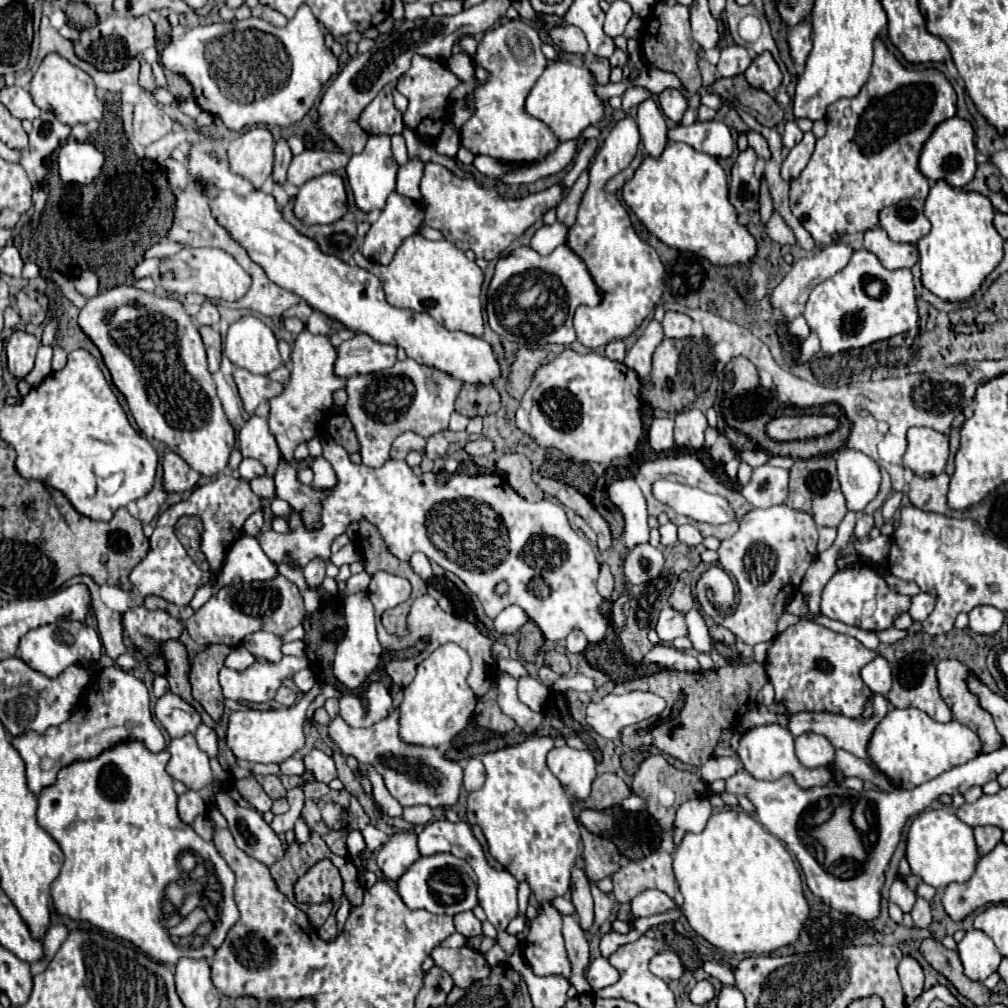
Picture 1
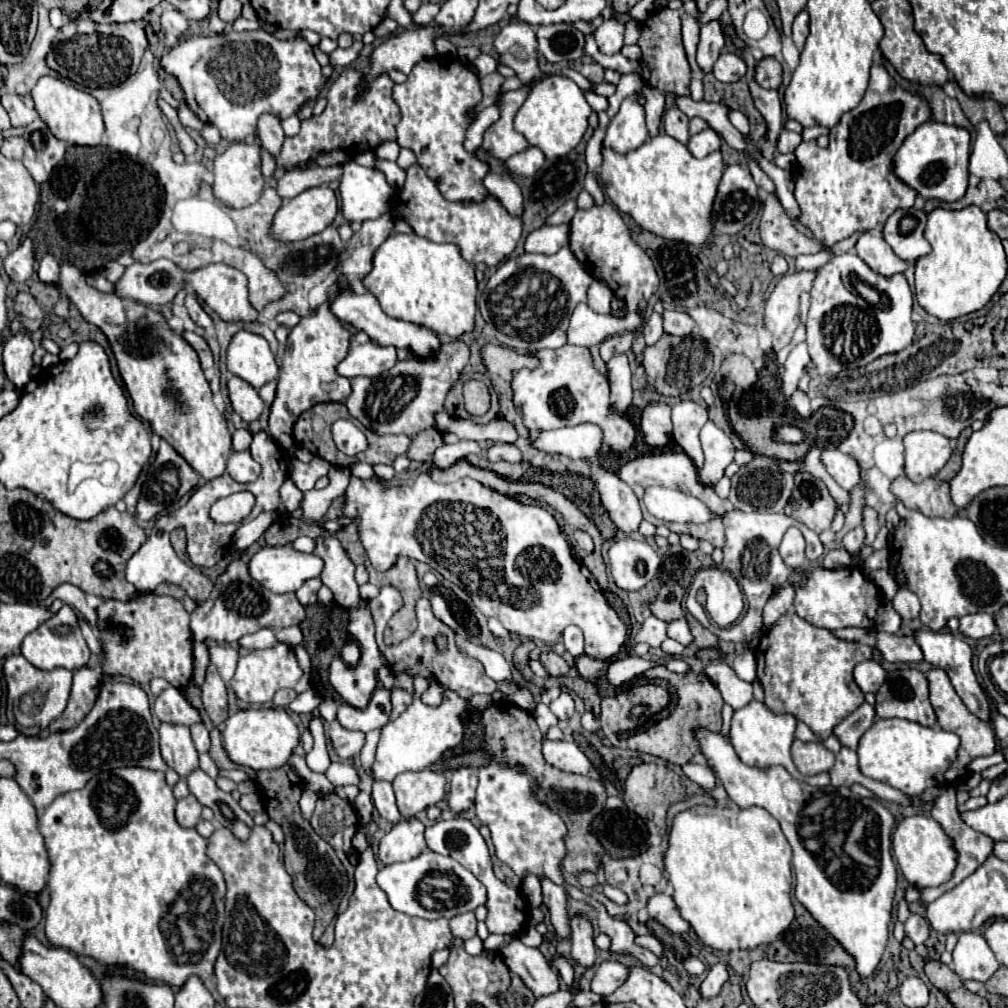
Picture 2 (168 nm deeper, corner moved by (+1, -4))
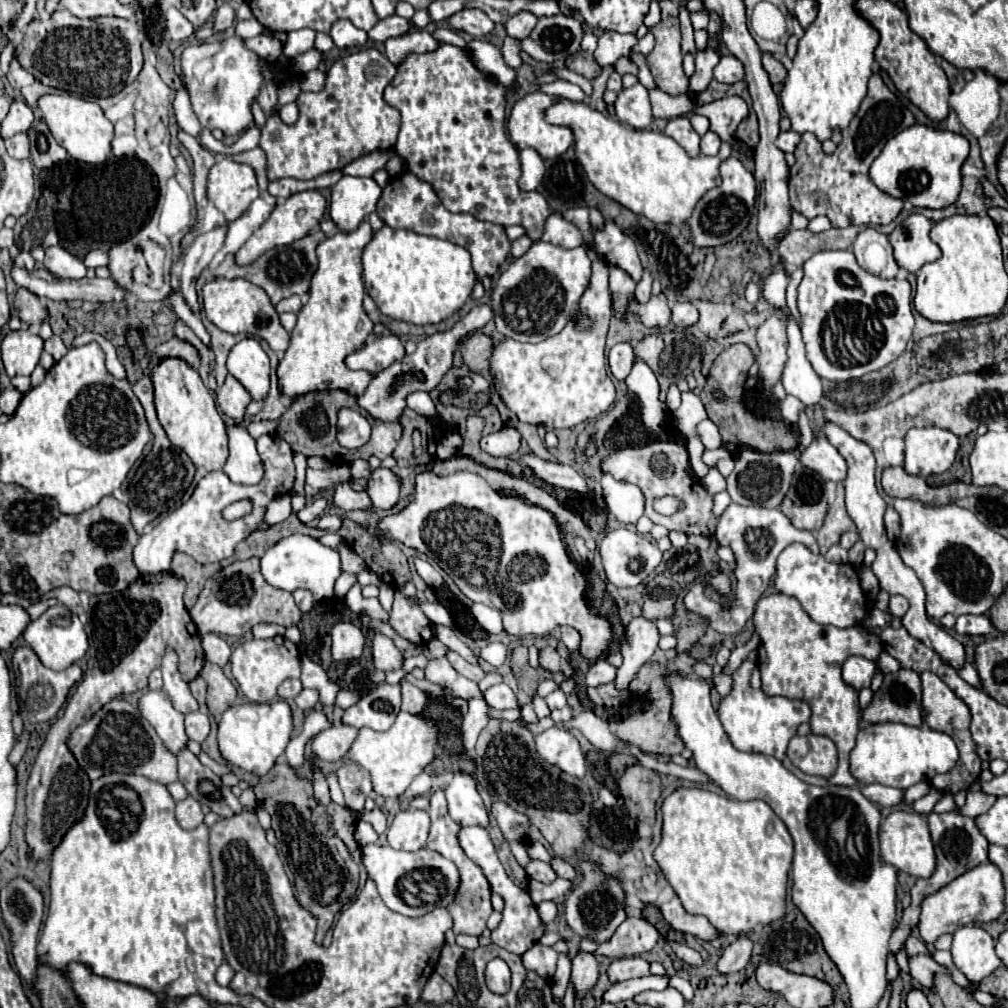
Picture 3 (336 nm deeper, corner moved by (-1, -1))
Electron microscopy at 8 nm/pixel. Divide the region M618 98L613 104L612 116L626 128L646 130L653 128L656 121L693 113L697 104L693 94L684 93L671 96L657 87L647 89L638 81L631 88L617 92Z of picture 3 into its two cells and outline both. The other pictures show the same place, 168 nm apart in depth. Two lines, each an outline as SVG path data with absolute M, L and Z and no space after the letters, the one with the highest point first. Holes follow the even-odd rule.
M638 81L631 88L621 89L617 92L618 98L613 104L612 116L626 128L633 130L646 130L653 128L656 119L651 111L651 102L648 89Z
M657 87L648 89L651 102L651 111L656 121L688 115L693 113L697 104L694 103L693 94L684 93L679 96L671 96Z

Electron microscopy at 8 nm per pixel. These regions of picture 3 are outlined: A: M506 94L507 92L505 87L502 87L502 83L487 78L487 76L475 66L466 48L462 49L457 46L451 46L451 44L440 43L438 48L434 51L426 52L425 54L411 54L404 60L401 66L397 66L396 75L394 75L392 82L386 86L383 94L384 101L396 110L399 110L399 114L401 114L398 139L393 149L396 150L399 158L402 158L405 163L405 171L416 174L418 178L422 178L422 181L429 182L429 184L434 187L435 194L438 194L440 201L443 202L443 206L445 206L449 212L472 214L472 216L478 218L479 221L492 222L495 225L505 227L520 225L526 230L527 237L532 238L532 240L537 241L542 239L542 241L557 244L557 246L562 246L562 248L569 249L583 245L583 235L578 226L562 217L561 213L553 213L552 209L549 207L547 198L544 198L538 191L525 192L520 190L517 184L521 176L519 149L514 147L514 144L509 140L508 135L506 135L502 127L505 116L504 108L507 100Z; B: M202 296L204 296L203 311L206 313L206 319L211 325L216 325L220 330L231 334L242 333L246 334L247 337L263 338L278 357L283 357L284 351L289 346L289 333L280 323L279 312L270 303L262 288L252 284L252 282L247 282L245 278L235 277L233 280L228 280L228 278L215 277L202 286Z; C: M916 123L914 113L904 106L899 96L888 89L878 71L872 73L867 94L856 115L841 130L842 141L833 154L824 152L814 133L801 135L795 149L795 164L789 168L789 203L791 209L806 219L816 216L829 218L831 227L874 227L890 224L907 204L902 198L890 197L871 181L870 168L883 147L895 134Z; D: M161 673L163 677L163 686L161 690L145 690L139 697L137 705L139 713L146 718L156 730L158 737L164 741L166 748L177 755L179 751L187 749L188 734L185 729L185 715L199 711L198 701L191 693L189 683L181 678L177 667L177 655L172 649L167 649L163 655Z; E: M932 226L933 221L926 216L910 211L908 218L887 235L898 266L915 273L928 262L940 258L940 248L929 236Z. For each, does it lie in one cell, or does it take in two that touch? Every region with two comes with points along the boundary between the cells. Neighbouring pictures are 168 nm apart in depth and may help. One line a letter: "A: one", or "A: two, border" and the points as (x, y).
A: two, border (552, 213), (543, 222), (543, 235), (541, 238)
B: one
C: one
D: two, border (162, 689), (169, 702), (184, 715)
E: one

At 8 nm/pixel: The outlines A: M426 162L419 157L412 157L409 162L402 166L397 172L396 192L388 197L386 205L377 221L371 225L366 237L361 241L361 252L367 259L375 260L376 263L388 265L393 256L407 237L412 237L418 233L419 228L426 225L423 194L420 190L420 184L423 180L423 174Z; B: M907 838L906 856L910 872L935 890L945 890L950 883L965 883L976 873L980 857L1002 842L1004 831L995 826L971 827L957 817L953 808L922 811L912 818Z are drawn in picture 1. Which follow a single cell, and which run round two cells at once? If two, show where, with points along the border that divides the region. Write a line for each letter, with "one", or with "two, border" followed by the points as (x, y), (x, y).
A: two, border (395, 192), (408, 196), (421, 205)
B: two, border (973, 827), (974, 839), (978, 852), (981, 855)

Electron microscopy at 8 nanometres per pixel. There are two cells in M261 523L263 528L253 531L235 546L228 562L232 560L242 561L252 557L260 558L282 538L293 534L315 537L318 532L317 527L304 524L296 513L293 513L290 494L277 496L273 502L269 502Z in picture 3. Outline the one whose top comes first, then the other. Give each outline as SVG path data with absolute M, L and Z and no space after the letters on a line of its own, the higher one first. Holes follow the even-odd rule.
M291 495L277 496L273 502L269 502L261 521L262 526L269 527L274 526L274 524L280 524L280 522L284 522L286 518L290 517L290 514L293 514Z
M296 513L290 514L290 517L280 524L264 526L250 533L246 539L235 546L232 557L228 559L228 562L232 560L242 561L252 557L260 558L270 547L274 546L274 543L279 542L282 538L293 534L315 537L317 532L317 527L304 524L299 520Z

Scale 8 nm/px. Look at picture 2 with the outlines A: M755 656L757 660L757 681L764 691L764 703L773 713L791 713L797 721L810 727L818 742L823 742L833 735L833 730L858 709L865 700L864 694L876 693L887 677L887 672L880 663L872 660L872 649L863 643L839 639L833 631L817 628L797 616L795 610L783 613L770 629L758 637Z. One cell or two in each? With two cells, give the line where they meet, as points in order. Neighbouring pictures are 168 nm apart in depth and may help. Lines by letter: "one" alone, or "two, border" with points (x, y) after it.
A: two, border (871, 660), (862, 660), (852, 670), (854, 681), (864, 693)

